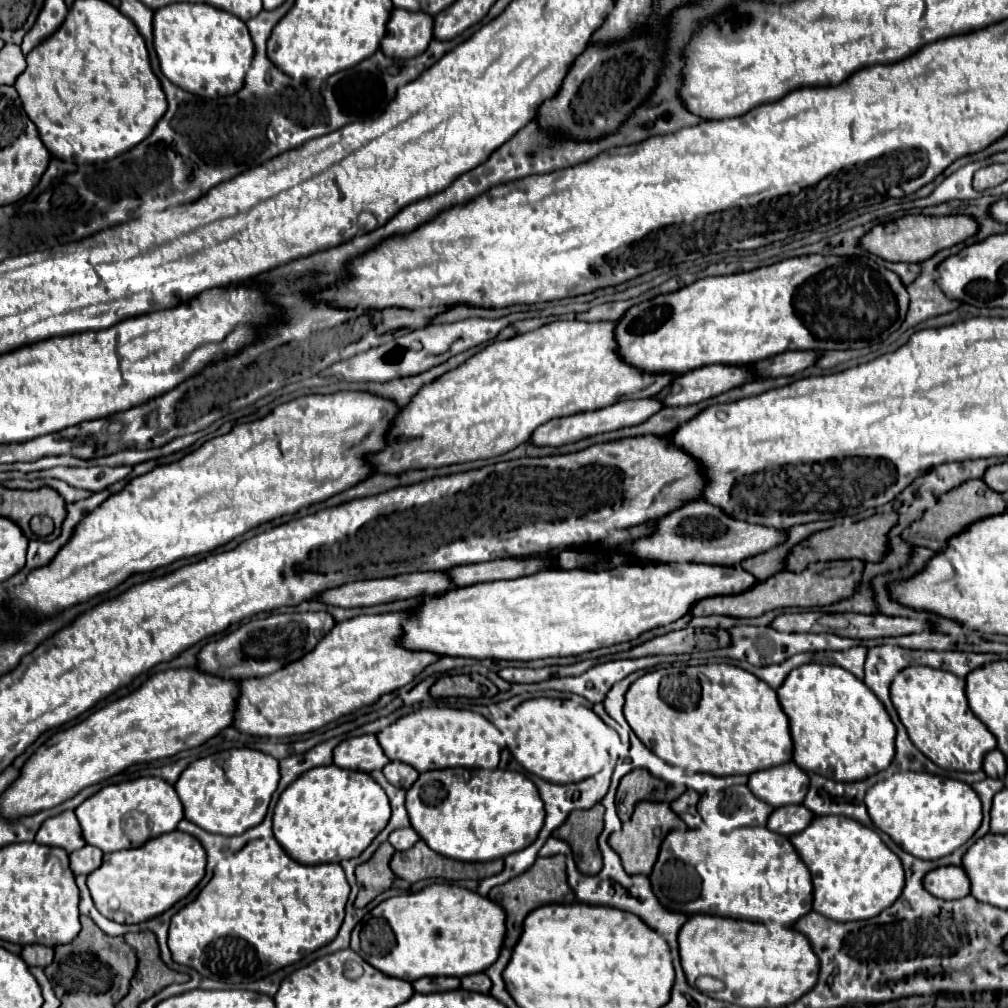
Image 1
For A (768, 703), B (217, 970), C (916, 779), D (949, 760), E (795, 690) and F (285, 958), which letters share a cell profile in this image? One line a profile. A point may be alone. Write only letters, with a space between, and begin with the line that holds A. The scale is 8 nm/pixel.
A
B F
C
D
E

